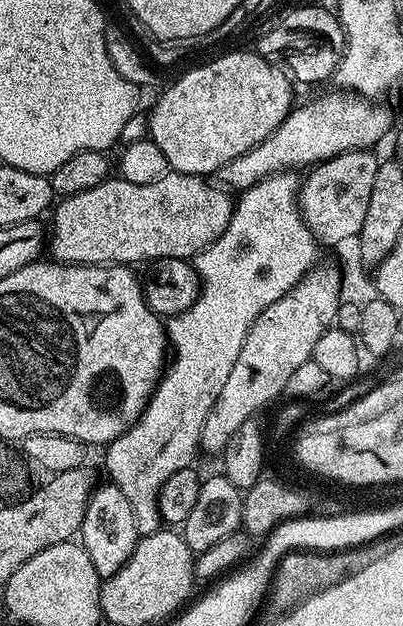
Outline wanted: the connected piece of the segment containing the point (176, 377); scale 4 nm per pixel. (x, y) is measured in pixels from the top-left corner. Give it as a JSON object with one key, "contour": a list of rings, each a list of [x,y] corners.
{"contour":[[[284,173],[281,175],[270,175],[265,181],[261,181],[257,185],[253,185],[248,191],[242,192],[238,196],[235,203],[235,211],[231,215],[231,223],[225,229],[225,233],[221,237],[217,237],[215,243],[210,243],[206,249],[194,256],[193,266],[196,273],[199,274],[201,290],[197,301],[189,308],[182,311],[180,315],[170,316],[169,322],[166,324],[165,330],[170,346],[173,348],[173,354],[170,356],[169,362],[166,364],[162,379],[159,380],[155,391],[151,394],[151,399],[147,403],[146,409],[141,413],[141,417],[131,428],[125,433],[121,433],[121,437],[117,437],[109,444],[106,444],[107,451],[107,471],[111,474],[110,482],[117,489],[121,489],[121,493],[125,493],[125,497],[129,500],[129,505],[133,505],[133,517],[137,521],[137,529],[141,533],[150,533],[160,530],[161,520],[159,518],[159,490],[161,485],[165,485],[165,481],[169,481],[169,477],[173,473],[177,473],[177,469],[185,469],[192,466],[195,451],[200,450],[199,438],[201,437],[201,429],[205,425],[205,417],[209,417],[209,409],[213,409],[213,401],[217,401],[217,393],[221,393],[222,387],[225,386],[225,380],[228,379],[229,373],[233,370],[233,361],[237,361],[237,353],[241,353],[241,345],[245,345],[245,337],[249,333],[251,323],[257,321],[259,314],[268,307],[273,301],[280,299],[289,289],[293,289],[293,285],[297,285],[303,280],[304,275],[316,266],[319,255],[320,244],[315,238],[307,223],[303,220],[303,214],[299,211],[299,189],[301,186],[300,176],[295,173]]]}

